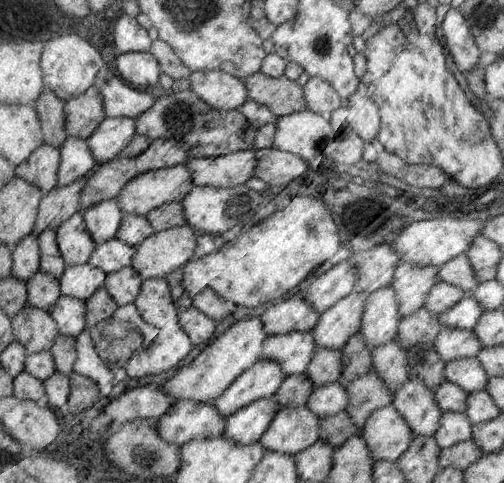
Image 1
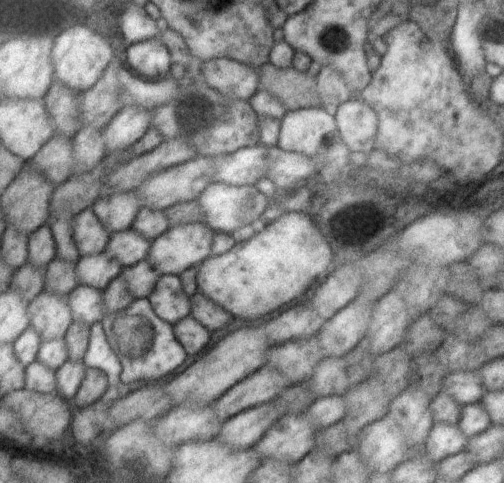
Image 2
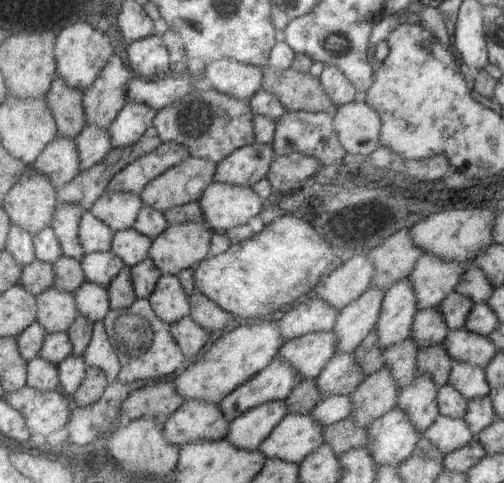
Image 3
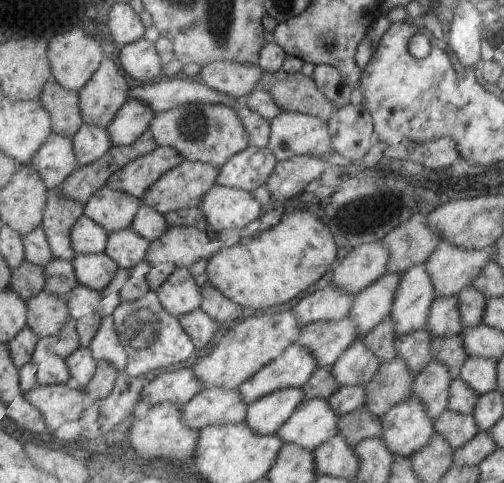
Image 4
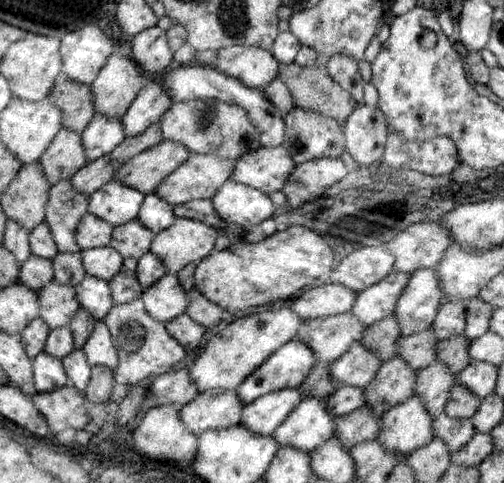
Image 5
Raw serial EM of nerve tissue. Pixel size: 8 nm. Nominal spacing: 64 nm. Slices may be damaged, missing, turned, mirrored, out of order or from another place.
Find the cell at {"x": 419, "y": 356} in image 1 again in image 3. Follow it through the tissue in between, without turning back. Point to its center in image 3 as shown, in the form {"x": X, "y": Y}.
{"x": 434, "y": 361}

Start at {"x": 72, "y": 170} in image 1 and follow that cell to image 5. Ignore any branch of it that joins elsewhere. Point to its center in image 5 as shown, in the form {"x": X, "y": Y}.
{"x": 101, "y": 137}

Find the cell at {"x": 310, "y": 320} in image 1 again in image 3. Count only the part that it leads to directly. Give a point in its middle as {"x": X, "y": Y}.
{"x": 316, "y": 315}

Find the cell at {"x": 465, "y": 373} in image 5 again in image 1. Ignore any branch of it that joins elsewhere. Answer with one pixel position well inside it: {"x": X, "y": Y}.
{"x": 468, "y": 374}

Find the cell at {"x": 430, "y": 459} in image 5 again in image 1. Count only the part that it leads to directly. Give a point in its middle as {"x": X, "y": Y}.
{"x": 420, "y": 465}

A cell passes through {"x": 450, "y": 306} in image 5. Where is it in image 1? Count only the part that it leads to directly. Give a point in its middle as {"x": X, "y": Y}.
{"x": 421, "y": 329}

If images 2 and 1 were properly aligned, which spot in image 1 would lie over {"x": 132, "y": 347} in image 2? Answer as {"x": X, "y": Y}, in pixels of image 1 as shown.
{"x": 123, "y": 354}

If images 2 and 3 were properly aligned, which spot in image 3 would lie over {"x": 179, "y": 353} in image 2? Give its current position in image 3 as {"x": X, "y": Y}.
{"x": 177, "y": 355}

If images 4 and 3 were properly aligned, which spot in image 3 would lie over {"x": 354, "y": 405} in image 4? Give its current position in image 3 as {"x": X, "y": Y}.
{"x": 347, "y": 411}

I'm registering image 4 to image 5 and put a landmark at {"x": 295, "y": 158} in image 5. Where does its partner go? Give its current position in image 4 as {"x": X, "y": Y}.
{"x": 281, "y": 154}

